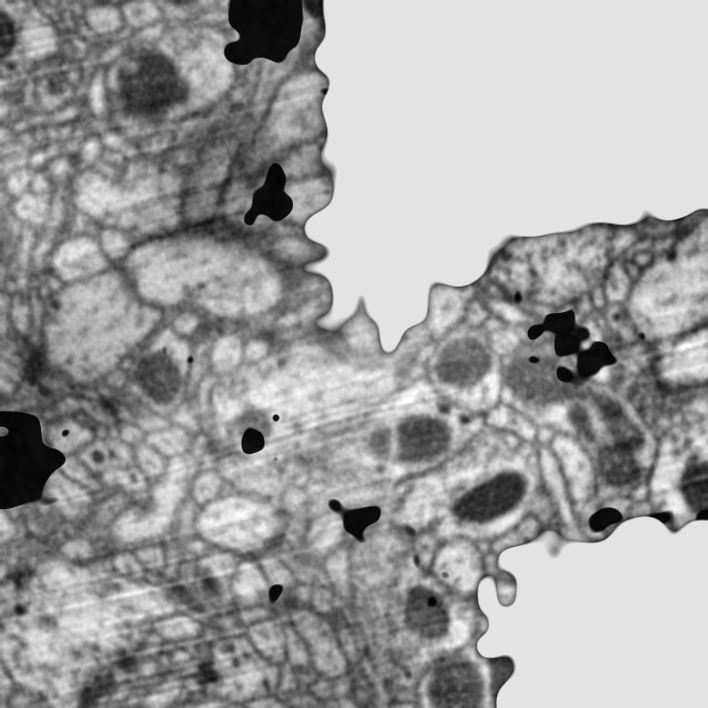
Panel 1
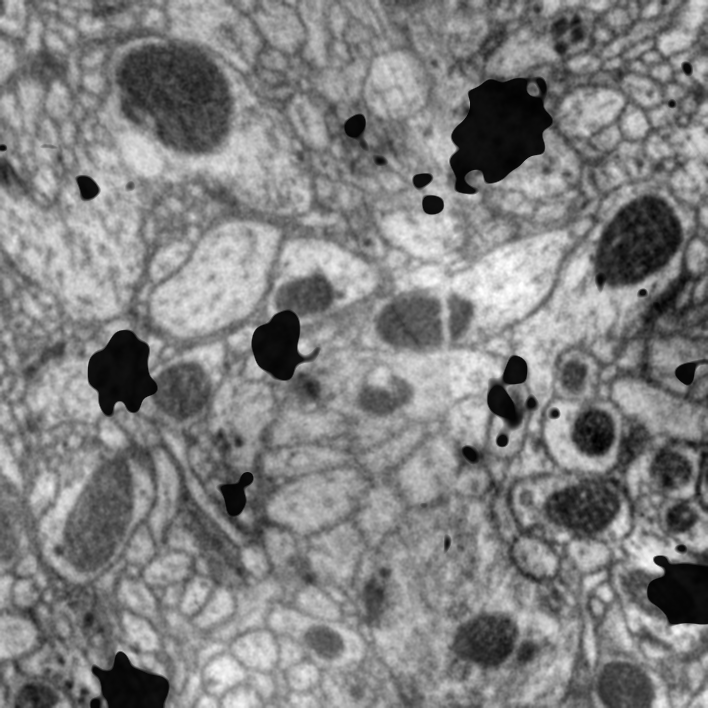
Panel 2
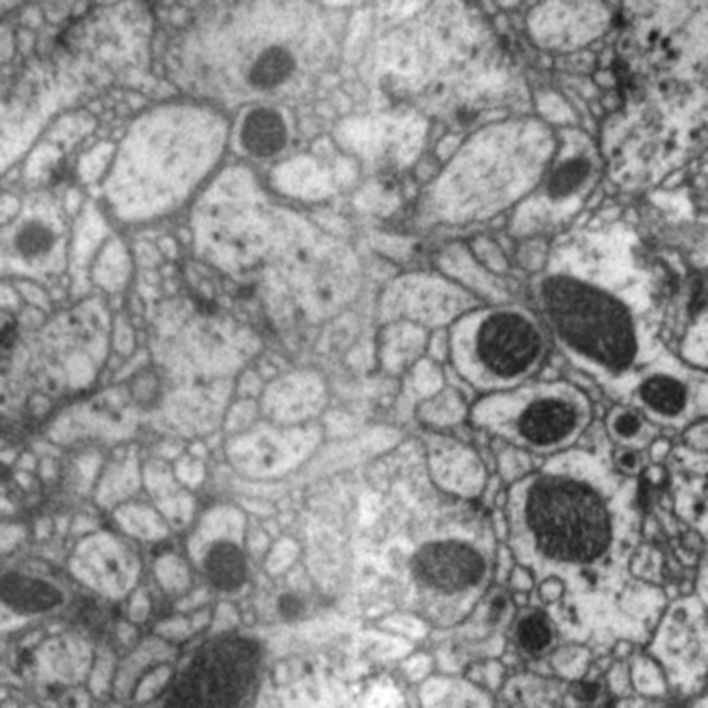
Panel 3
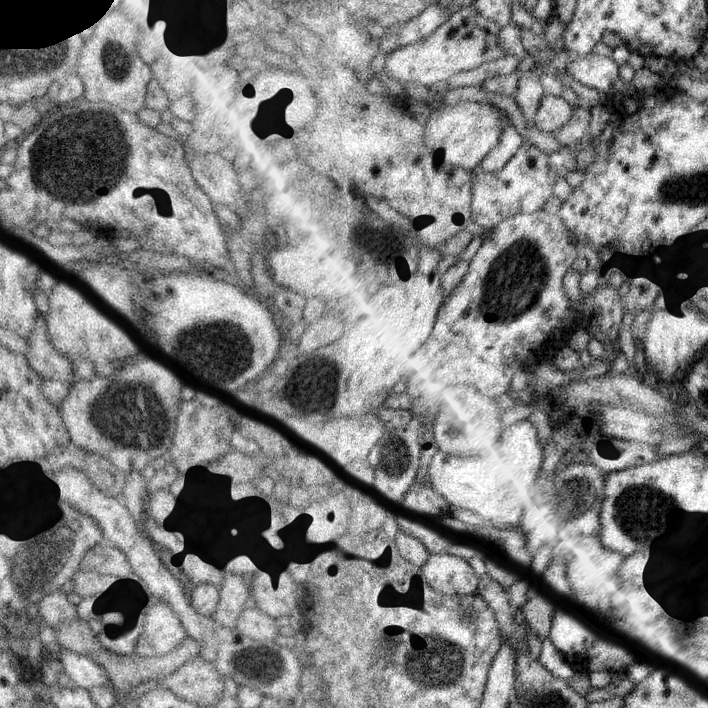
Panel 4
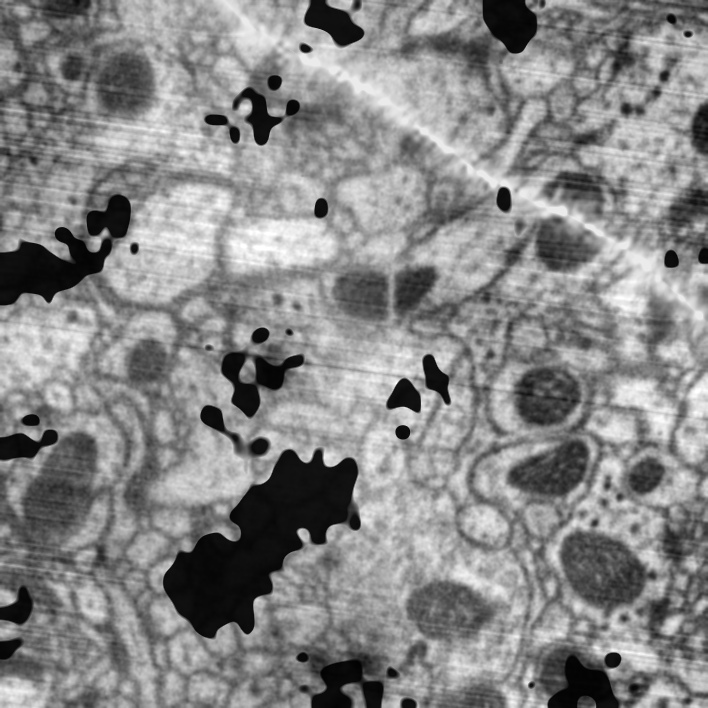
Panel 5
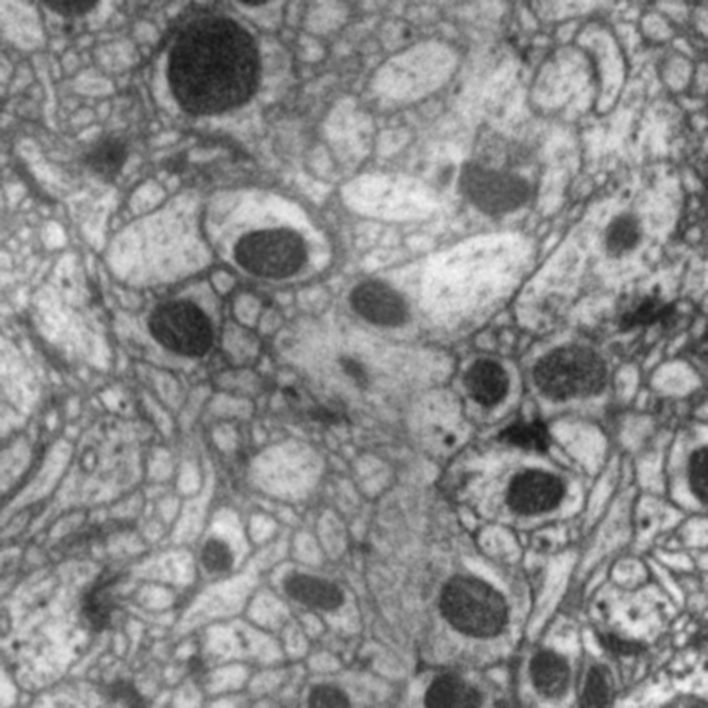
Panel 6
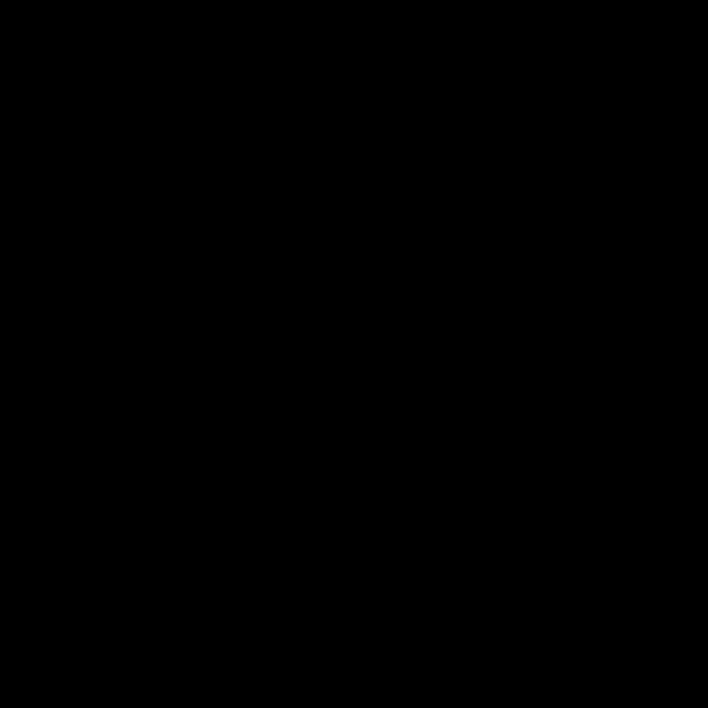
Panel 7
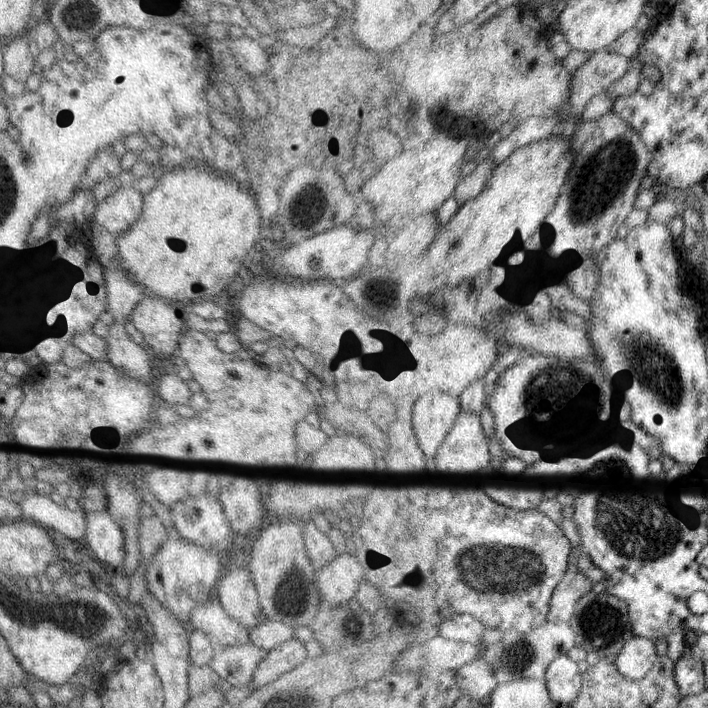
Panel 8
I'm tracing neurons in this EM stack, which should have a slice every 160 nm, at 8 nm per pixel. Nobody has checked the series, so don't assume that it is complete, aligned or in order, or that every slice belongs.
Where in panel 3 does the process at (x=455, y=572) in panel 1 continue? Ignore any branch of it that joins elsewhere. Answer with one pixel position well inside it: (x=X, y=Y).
(x=457, y=468)

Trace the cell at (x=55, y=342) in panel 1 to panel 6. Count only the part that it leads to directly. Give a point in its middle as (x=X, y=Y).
(x=165, y=246)

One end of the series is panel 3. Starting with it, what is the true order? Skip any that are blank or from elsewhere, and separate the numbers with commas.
3, 8, 5, 2, 4, 6, 1

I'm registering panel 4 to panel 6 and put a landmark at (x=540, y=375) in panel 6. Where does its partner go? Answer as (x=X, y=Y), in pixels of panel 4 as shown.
(x=446, y=439)

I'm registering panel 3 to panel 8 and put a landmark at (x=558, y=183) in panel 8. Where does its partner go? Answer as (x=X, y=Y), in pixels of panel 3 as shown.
(x=517, y=179)

